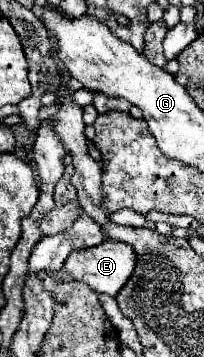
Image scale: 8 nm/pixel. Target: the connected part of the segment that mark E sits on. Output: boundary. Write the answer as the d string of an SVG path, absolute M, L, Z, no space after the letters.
M108 239L96 247L90 247L90 249L80 249L76 253L72 253L64 263L64 269L72 279L80 279L80 281L88 283L94 291L106 293L112 297L132 277L134 267L136 267L136 253L132 251L132 247L128 247L126 243L120 243L120 241L112 241L112 239Z

